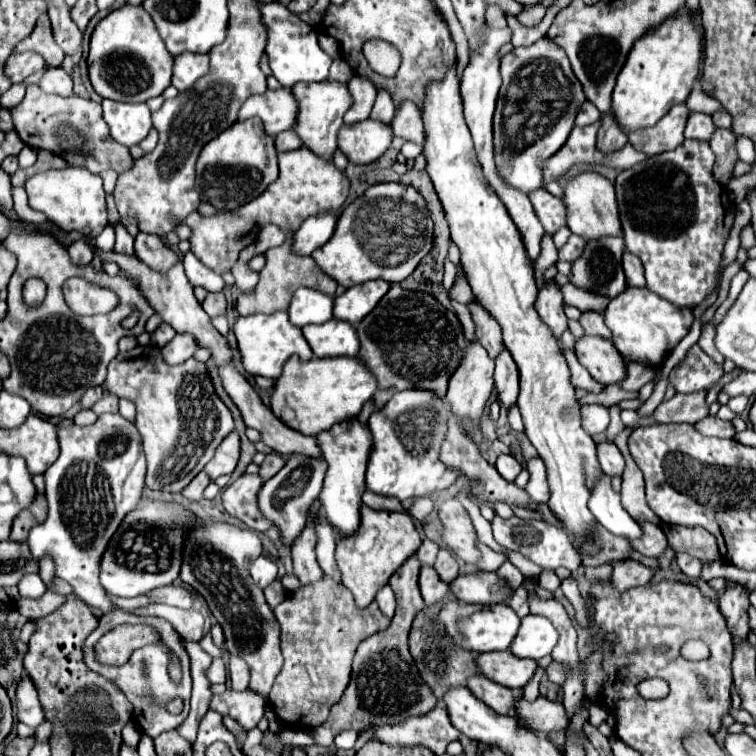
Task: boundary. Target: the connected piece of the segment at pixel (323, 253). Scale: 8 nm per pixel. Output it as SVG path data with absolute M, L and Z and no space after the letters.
M401 182L373 184L365 194L353 200L341 214L329 244L317 248L311 256L321 270L351 288L367 280L405 280L433 248L433 220L427 200L413 186Z

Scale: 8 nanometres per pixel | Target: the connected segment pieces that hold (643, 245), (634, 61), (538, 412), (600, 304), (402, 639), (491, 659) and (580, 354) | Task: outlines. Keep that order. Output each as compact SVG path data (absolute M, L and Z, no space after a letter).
M685 140L675 150L651 156L649 160L623 170L615 178L615 192L625 246L629 252L641 258L647 288L657 296L673 302L675 306L695 308L713 290L721 266L723 246L733 226L735 206L727 196L727 190L713 180L713 162L715 156L707 142Z
M677 12L667 18L665 24L649 30L633 50L617 76L617 86L613 90L611 114L617 124L629 134L633 130L651 128L657 124L675 104L683 104L697 82L701 58L701 34L695 30L687 12Z
M457 62L445 72L443 80L427 84L421 112L425 126L423 154L427 158L427 172L439 200L443 202L445 218L451 228L451 240L459 246L467 282L475 300L499 322L503 344L509 354L513 354L519 368L521 392L517 408L523 416L527 438L547 466L551 488L547 506L567 530L575 548L581 554L595 556L601 552L601 546L593 540L597 520L587 508L587 502L597 480L603 476L603 470L597 464L597 448L581 424L581 404L573 384L569 384L569 368L565 368L561 348L557 348L557 340L553 340L549 328L539 320L533 308L537 286L521 232L517 232L517 226L509 220L509 212L505 212L505 206L497 200L493 188L485 184L485 174L481 172L481 164L477 164L473 140L463 114Z
M571 284L563 286L561 292L563 292L563 298L565 298L565 304L567 304L567 306L575 306L575 308L579 308L581 312L599 312L599 314L603 314L605 308L607 308L607 304L609 304L609 298L591 294L591 292L587 292L587 290L575 288L575 286L571 286Z
M411 556L389 580L389 586L397 598L397 610L387 630L363 640L355 652L351 682L341 702L331 708L327 722L349 722L349 728L361 732L369 726L381 726L389 722L407 720L409 716L423 716L437 706L437 698L429 684L421 680L417 666L409 654L409 630L415 616L423 610L423 598L419 594L417 578L421 564Z
M509 650L479 654L477 666L493 682L497 682L497 684L501 684L505 688L511 688L511 690L525 688L527 682L537 672L537 662L535 660L517 658Z
M583 336L575 342L577 360L589 370L593 380L603 386L619 384L625 378L627 364L611 340L601 340L599 336Z

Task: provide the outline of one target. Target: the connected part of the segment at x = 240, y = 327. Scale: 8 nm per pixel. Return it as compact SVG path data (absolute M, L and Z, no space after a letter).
M275 312L275 314L253 314L247 318L239 318L235 322L235 336L239 342L239 350L243 356L243 368L247 370L247 374L253 376L267 376L267 378L275 378L281 376L283 364L289 356L293 356L297 352L297 356L301 360L311 360L313 352L311 346L307 344L301 328L293 326L289 322L287 312Z

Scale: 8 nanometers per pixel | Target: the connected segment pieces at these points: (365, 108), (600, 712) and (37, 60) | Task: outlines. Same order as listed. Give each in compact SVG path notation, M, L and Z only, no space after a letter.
M353 76L347 86L349 86L349 92L351 92L355 104L345 114L345 124L355 124L355 122L369 118L371 108L373 108L375 98L377 98L377 88L371 80L361 78L361 76Z
M593 704L589 712L591 712L589 722L591 722L595 728L599 728L599 726L607 720L607 716L609 716L609 710L607 710L605 706L601 706L601 704Z
M23 52L23 54L11 54L9 60L5 60L3 72L11 82L23 82L27 76L39 72L45 68L45 60L39 54Z

